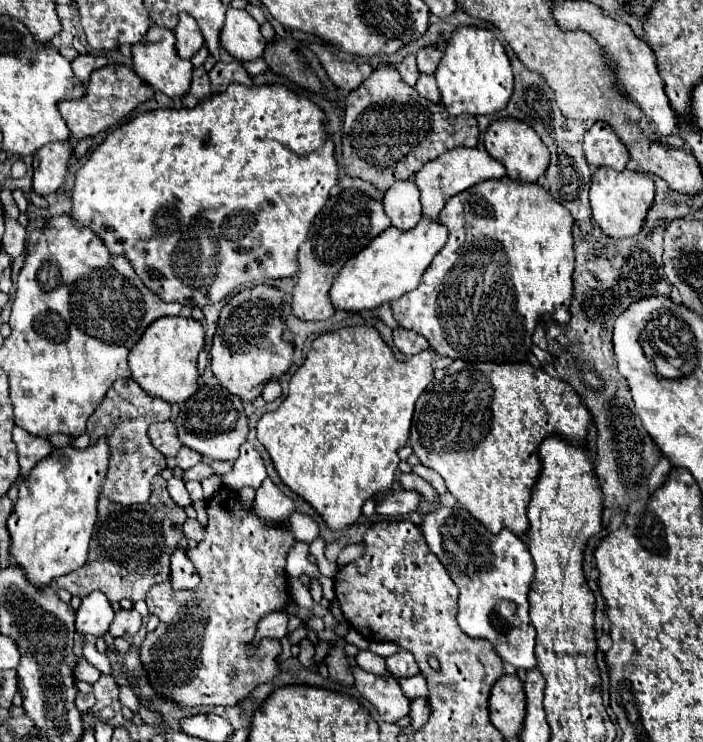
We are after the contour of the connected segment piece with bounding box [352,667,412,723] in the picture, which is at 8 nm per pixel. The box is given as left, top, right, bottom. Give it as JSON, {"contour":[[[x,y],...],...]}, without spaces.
{"contour":[[[352,667],[354,685],[364,699],[368,699],[380,713],[380,717],[388,723],[396,723],[398,719],[410,713],[410,699],[398,687],[392,677],[376,677],[372,673],[362,671],[360,667]]]}

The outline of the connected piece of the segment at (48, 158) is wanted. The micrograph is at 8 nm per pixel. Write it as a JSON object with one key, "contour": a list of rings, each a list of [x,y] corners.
{"contour":[[[68,141],[44,145],[34,153],[34,179],[32,189],[38,195],[56,193],[68,175],[68,163],[74,155],[74,147]]]}

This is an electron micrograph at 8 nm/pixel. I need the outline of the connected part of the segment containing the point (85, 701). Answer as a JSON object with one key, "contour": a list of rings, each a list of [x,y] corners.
{"contour":[[[78,693],[76,695],[76,709],[80,711],[80,713],[88,713],[90,711],[90,707],[94,705],[94,695],[92,693],[88,693],[88,695],[84,695],[84,693]]]}

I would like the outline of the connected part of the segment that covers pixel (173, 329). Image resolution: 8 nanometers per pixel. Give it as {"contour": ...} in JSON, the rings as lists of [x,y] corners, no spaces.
{"contour":[[[180,315],[160,317],[144,331],[140,341],[132,347],[132,353],[128,357],[132,379],[150,395],[158,395],[168,403],[182,403],[198,389],[196,359],[202,347],[204,347],[204,327],[200,325],[200,321]]]}

